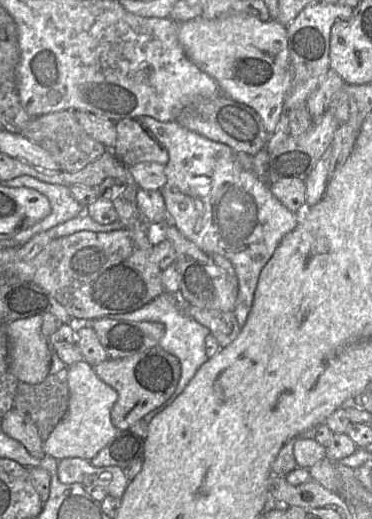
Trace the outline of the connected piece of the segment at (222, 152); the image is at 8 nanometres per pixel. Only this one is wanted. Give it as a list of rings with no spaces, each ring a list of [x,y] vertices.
[[[140,116],[135,119],[140,124],[147,127],[168,151],[169,159],[167,164],[165,165],[165,174],[167,181],[165,185],[160,189],[160,192],[165,201],[168,219],[174,223],[176,228],[184,237],[195,243],[207,255],[210,256],[212,254],[220,254],[226,257],[234,266],[235,274],[238,281],[238,293],[235,308],[233,311],[235,313],[239,326],[242,327],[245,324],[248,314],[251,310],[261,270],[272,257],[283,237],[289,232],[293,231],[294,228],[297,226],[300,214],[293,213],[285,206],[283,206],[281,202],[272,194],[269,185],[263,183],[261,180],[258,179],[253,169],[252,157],[245,152],[236,151],[226,144],[210,140],[202,135],[199,135],[182,127],[175,121],[162,122],[150,116]]]

